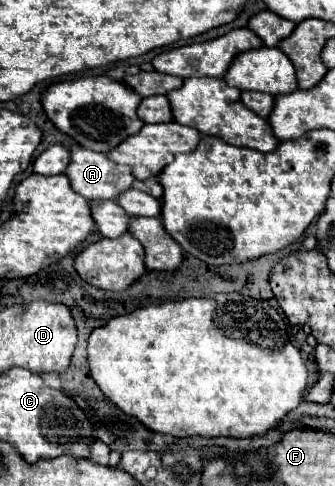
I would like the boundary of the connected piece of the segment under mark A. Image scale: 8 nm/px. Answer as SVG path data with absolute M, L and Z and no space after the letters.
M72 146L72 162L66 176L74 192L86 200L116 200L122 192L132 188L134 176L128 170L118 170L118 164L108 160L106 154Z

